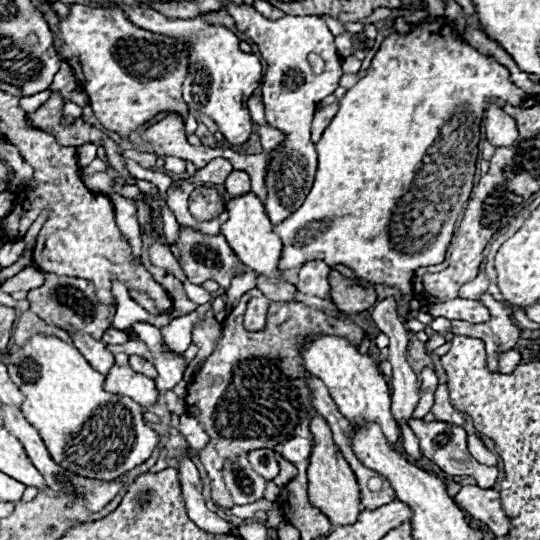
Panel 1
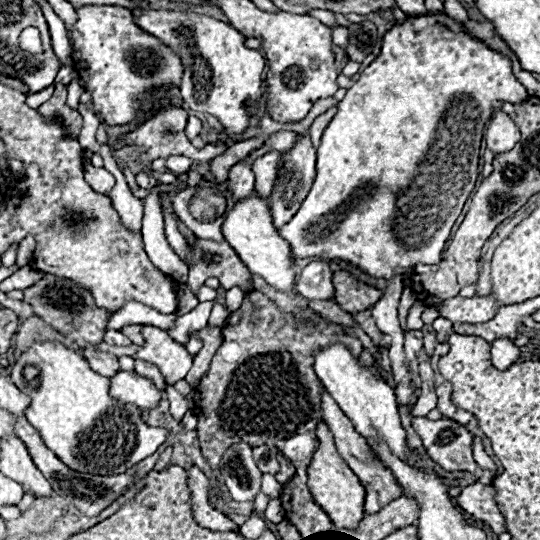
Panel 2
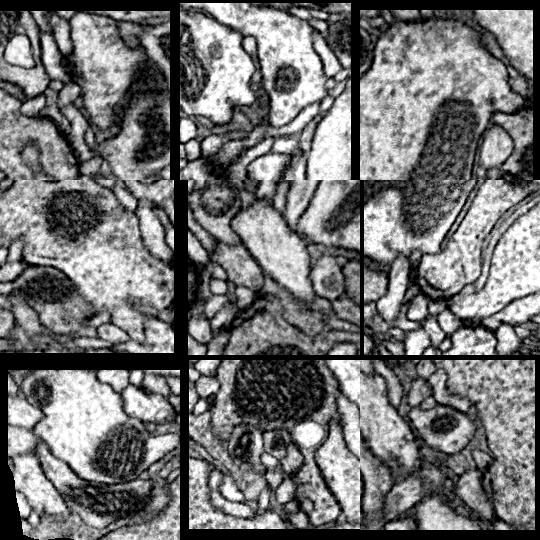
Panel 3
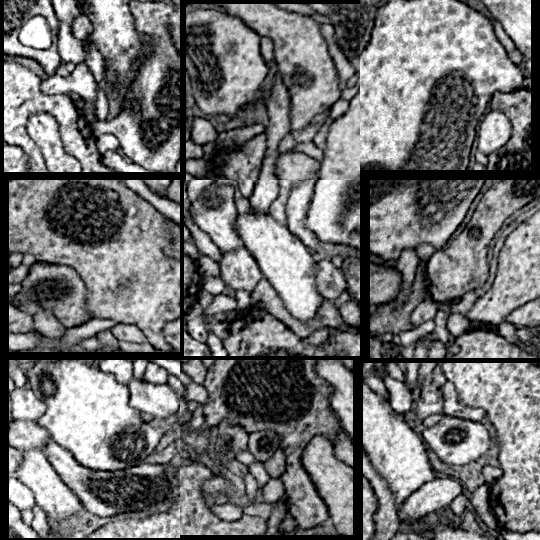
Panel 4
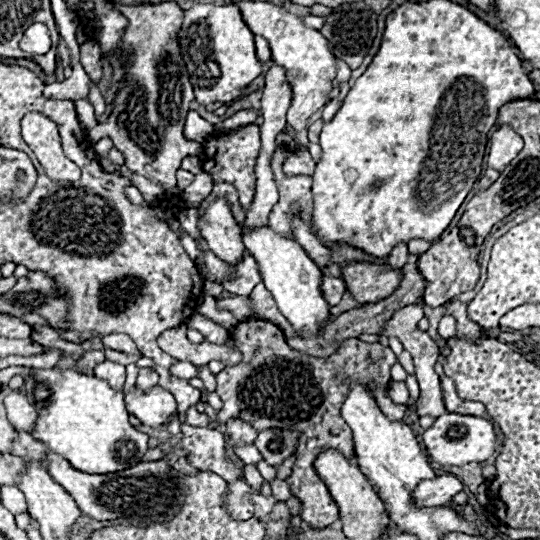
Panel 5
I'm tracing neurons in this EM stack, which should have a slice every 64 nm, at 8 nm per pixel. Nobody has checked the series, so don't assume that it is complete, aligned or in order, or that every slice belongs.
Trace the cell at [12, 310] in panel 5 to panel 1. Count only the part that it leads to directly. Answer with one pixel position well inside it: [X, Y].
[71, 304]

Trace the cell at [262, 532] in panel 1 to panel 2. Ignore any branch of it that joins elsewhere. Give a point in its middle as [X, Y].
[255, 526]

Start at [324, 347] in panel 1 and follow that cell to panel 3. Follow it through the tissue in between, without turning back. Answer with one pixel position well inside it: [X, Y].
[387, 435]

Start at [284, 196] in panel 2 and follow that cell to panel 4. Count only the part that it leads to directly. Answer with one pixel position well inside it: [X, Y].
[297, 205]

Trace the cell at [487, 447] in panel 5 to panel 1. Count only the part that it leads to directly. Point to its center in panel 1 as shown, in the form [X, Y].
[445, 444]

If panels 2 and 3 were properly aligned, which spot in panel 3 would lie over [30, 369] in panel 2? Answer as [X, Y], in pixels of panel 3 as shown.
[37, 379]

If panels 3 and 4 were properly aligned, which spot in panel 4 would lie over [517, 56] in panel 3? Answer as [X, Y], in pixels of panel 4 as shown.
[515, 36]

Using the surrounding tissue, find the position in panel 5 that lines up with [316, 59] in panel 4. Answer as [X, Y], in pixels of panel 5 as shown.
[311, 56]

